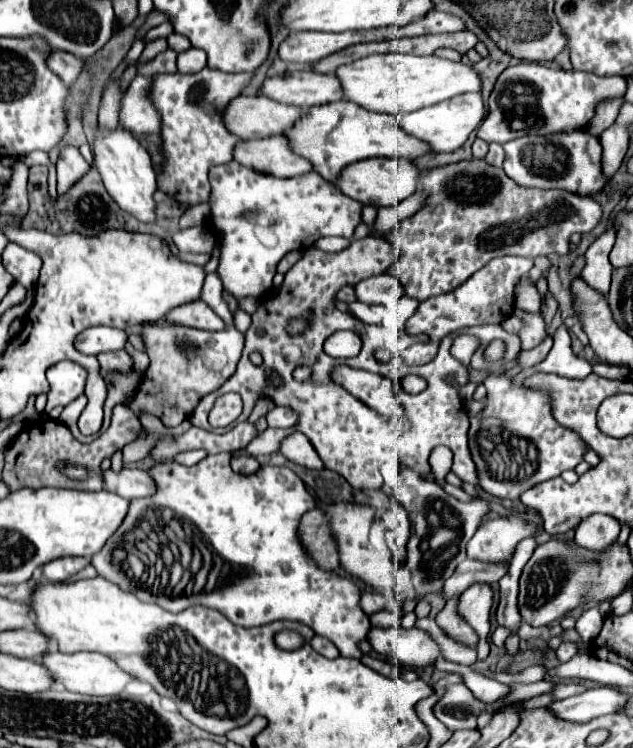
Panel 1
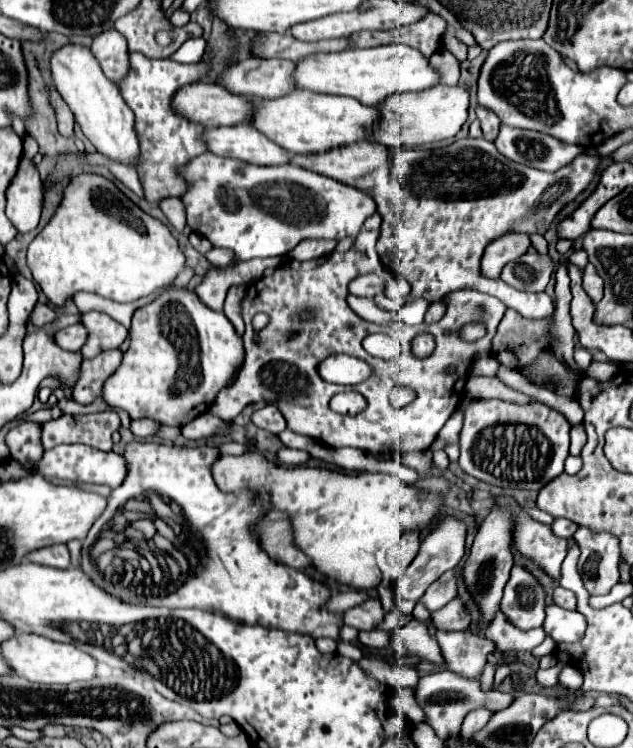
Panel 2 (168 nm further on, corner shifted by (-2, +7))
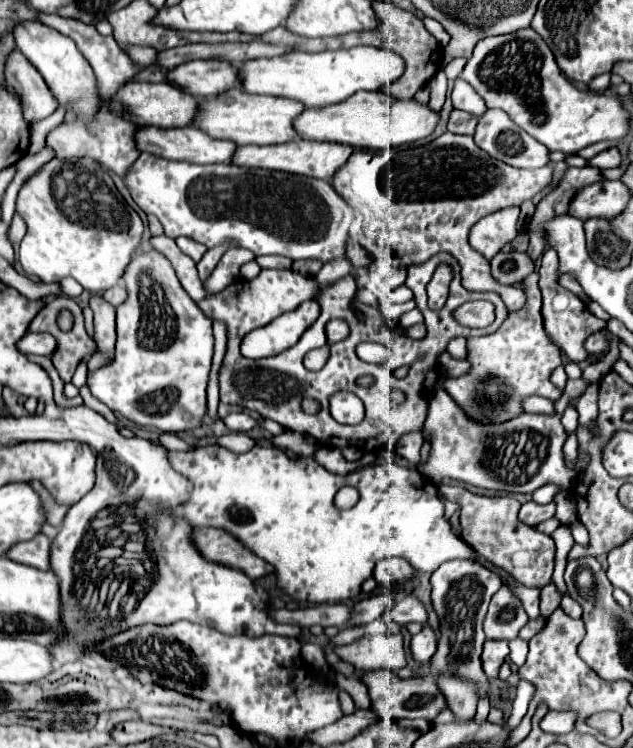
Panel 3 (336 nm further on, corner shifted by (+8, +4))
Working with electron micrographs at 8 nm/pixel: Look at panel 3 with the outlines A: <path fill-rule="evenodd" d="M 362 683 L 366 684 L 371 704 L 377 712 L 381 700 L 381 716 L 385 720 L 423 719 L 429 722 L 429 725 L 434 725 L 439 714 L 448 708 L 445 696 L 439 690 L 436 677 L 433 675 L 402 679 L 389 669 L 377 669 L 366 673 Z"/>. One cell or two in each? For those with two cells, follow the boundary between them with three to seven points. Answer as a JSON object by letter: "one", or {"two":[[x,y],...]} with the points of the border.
{"A":"one"}

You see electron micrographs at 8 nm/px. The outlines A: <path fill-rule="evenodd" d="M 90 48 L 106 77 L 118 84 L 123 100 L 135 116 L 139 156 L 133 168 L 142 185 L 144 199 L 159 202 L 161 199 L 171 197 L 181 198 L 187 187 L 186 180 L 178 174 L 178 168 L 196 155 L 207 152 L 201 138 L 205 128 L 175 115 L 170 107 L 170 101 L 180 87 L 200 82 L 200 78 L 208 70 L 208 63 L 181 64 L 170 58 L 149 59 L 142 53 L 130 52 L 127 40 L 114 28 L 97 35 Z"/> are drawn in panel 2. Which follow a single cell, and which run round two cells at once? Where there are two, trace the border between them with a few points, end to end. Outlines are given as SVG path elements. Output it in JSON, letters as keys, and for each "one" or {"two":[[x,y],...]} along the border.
{"A":{"two":[[130,52],[127,55],[127,71],[119,79],[118,84]]}}

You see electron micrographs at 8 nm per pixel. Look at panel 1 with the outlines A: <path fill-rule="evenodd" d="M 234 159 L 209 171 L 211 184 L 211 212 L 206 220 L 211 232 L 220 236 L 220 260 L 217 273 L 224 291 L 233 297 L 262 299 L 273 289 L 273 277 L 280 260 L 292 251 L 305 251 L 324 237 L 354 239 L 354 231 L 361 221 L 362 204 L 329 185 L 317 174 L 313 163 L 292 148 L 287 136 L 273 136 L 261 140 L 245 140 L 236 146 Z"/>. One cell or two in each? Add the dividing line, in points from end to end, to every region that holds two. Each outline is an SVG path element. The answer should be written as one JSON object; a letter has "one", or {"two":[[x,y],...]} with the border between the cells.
{"A":{"two":[[234,158],[236,161],[252,169],[271,173],[278,177],[292,177],[315,171]]}}

